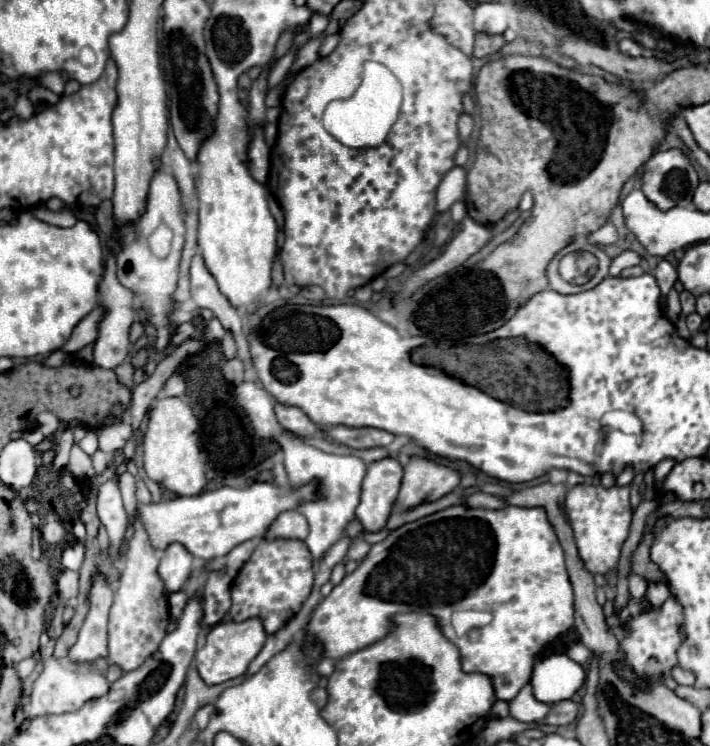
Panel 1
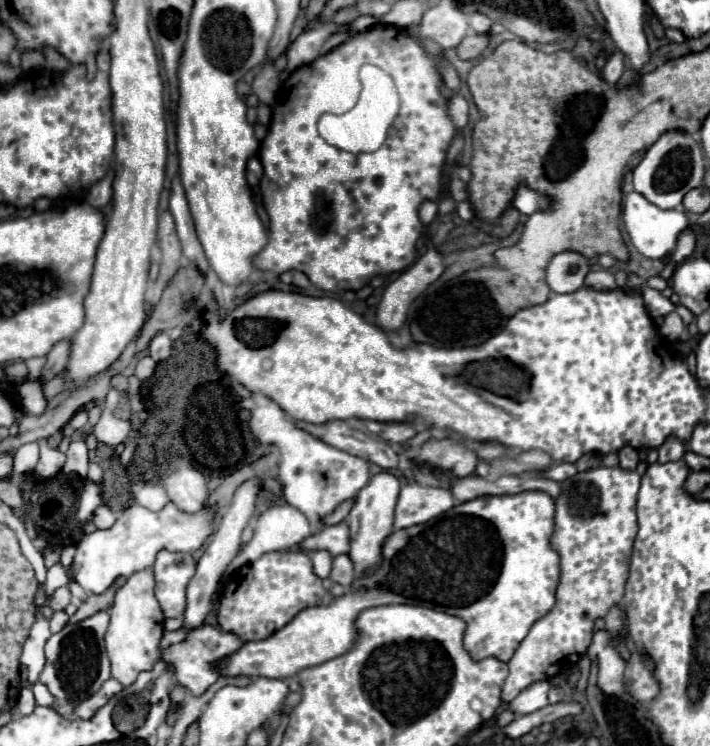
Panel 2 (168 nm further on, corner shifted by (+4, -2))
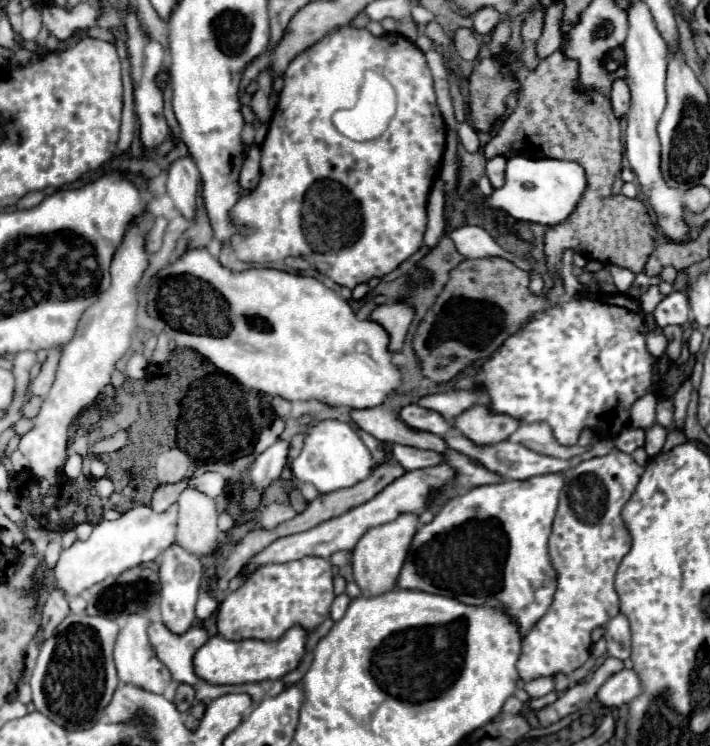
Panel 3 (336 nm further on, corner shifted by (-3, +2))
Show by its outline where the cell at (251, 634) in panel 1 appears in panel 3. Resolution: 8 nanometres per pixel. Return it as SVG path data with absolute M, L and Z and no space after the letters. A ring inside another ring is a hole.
M154 622L148 628L148 636L160 662L164 662L174 680L190 686L200 682L194 670L194 654L210 638L206 628L192 626L184 634L174 634L162 622Z

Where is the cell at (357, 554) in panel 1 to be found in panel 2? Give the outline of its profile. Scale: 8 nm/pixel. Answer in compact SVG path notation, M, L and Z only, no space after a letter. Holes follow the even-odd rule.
M339 522L335 526L325 526L323 530L311 534L301 542L301 548L305 554L327 550L331 556L347 554L349 548L349 526L347 522Z

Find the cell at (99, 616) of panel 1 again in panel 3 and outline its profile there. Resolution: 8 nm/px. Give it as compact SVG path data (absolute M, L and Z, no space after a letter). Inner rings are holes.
M68 614L42 644L36 668L30 676L32 702L36 710L68 730L90 728L102 720L104 708L118 686L112 660L116 634L118 624L112 618Z

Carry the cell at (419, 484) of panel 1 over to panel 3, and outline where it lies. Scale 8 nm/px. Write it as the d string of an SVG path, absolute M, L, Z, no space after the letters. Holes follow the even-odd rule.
M472 406L470 410L462 412L452 426L468 440L476 442L476 446L492 446L508 440L508 436L516 432L520 424L510 416L492 414L488 406Z

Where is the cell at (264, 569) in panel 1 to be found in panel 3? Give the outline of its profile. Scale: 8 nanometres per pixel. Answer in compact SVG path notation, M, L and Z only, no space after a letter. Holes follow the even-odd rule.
M308 556L294 562L260 566L220 604L218 634L226 640L278 640L290 626L296 624L306 630L314 630L328 616L334 598L332 564L326 558Z

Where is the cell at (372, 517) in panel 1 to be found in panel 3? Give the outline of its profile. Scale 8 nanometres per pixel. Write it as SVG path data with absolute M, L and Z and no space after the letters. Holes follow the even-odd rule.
M400 514L396 520L374 526L366 530L366 534L358 540L354 548L354 558L352 558L352 568L354 568L354 582L360 586L364 598L372 598L378 594L384 594L388 590L396 588L396 578L398 572L404 564L408 546L412 542L414 532L418 530L418 516L416 514Z

